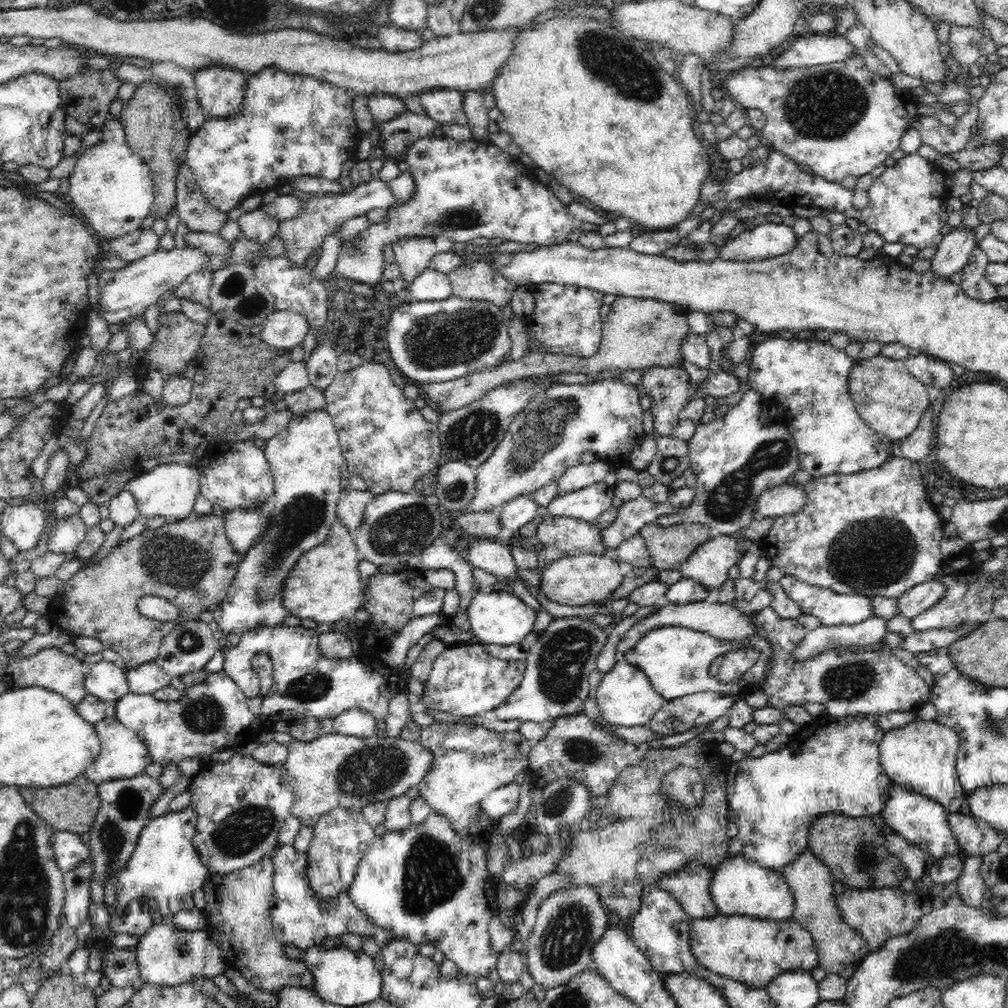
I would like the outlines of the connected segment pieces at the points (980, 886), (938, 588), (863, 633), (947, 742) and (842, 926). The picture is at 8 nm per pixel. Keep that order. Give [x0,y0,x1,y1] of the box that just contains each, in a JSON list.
[[957,854,984,907],[897,579,946,621],[791,617,886,660],[880,717,965,813],[781,850,870,980]]

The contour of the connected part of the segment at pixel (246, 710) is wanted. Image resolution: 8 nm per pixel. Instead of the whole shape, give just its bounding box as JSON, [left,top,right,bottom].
[115,653,274,765]

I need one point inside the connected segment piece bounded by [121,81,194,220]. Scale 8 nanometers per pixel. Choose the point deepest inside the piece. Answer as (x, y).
(156, 132)

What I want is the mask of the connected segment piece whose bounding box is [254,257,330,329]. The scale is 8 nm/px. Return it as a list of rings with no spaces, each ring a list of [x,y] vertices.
[[[266,257],[254,266],[255,276],[270,290],[276,298],[278,311],[294,311],[308,319],[308,328],[326,326],[328,320],[329,292],[325,281],[318,280],[304,267],[292,264],[292,261],[284,257]]]

